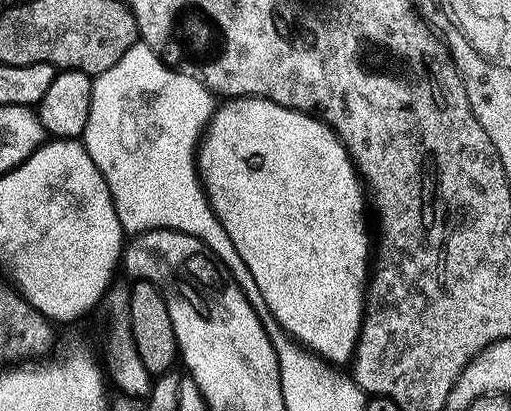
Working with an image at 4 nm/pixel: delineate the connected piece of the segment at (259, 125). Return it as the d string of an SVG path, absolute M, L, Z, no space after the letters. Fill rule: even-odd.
M229 97L224 100L225 103L214 110L213 116L209 119L209 125L205 129L204 135L201 137L200 144L197 149L197 173L201 176L201 186L205 189L205 195L209 199L211 209L215 213L215 217L219 217L219 225L223 225L223 229L227 229L227 237L231 237L231 245L235 245L235 253L239 253L243 262L247 265L248 269L251 269L251 274L255 277L255 282L259 285L259 291L262 293L264 301L267 301L267 308L275 317L275 321L286 332L288 337L296 341L305 351L312 353L319 359L325 360L327 363L334 365L341 365L340 363L348 364L353 358L353 350L357 344L357 338L361 332L361 318L365 316L365 293L367 290L367 284L371 274L371 247L369 251L369 231L371 235L371 227L365 224L365 207L367 211L367 191L363 186L363 180L357 173L357 168L353 166L353 162L349 160L349 154L345 146L339 141L339 137L334 131L329 128L326 123L321 122L320 119L304 112L304 111L292 111L290 107L284 107L279 105L275 101L267 101L266 99L254 99L252 97ZM226 147L229 150L229 156L226 159L217 159L217 155L213 151L221 151Z

